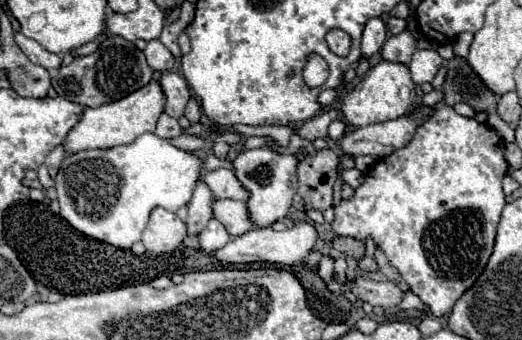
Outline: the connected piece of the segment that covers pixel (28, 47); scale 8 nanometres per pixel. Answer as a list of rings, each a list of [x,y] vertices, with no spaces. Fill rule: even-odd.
[[[16,33],[16,43],[18,43],[18,47],[26,53],[26,57],[28,57],[32,63],[36,63],[36,65],[40,65],[40,67],[44,67],[44,69],[48,69],[48,71],[50,71],[50,69],[58,69],[60,63],[62,63],[62,59],[60,59],[58,55],[46,51],[38,41],[28,39],[28,37],[22,35],[22,33]]]

